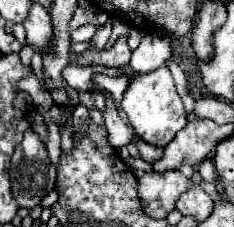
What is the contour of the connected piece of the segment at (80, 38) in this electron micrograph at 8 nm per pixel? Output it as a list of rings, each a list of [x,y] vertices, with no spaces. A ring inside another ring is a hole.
[[[81,26],[71,34],[71,42],[78,43],[88,41],[94,36],[94,32],[96,32],[96,30],[94,30],[92,26]]]

